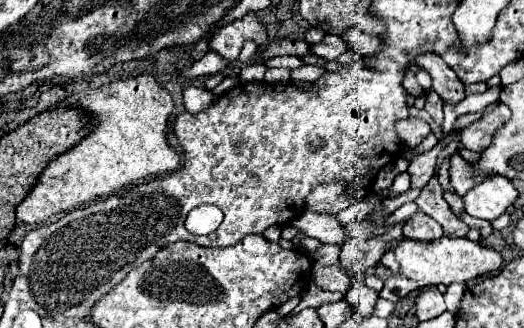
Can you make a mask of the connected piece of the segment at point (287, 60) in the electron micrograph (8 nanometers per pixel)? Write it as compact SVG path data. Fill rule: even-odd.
M273 57L269 61L265 61L265 67L287 67L287 69L295 69L301 67L303 61L299 57Z

